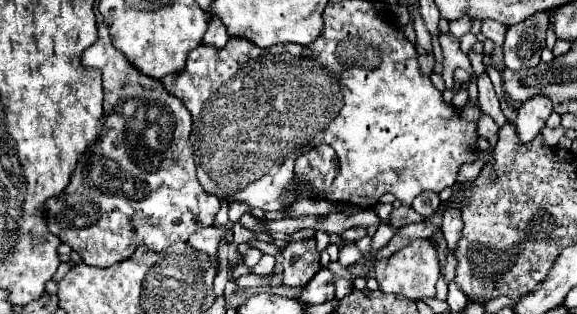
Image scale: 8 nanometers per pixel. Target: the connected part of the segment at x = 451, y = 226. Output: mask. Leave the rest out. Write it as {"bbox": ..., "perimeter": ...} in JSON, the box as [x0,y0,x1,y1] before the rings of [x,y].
{"bbox":[441,208,461,252],"perimeter":[[[449,208],[449,212],[443,214],[441,232],[443,232],[445,240],[447,240],[449,252],[455,252],[457,242],[459,242],[459,238],[461,238],[461,214],[457,212],[457,208]]]}

